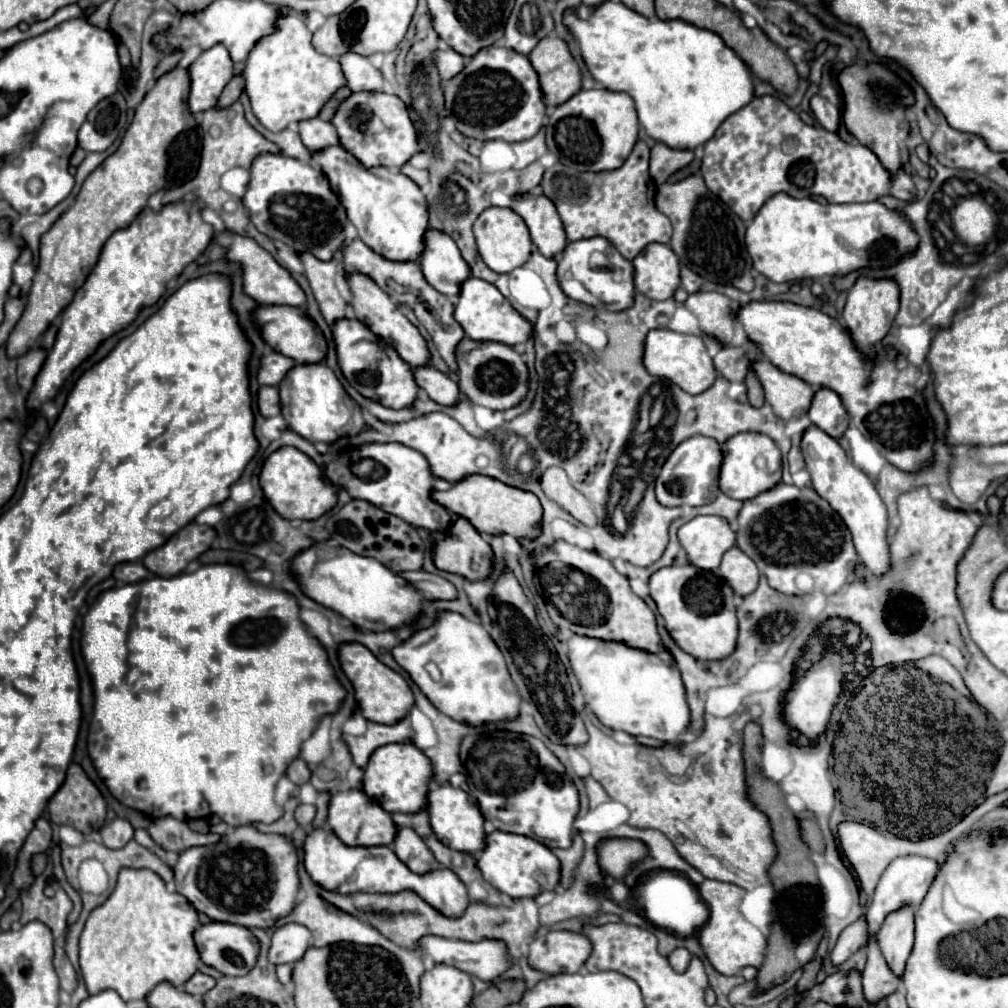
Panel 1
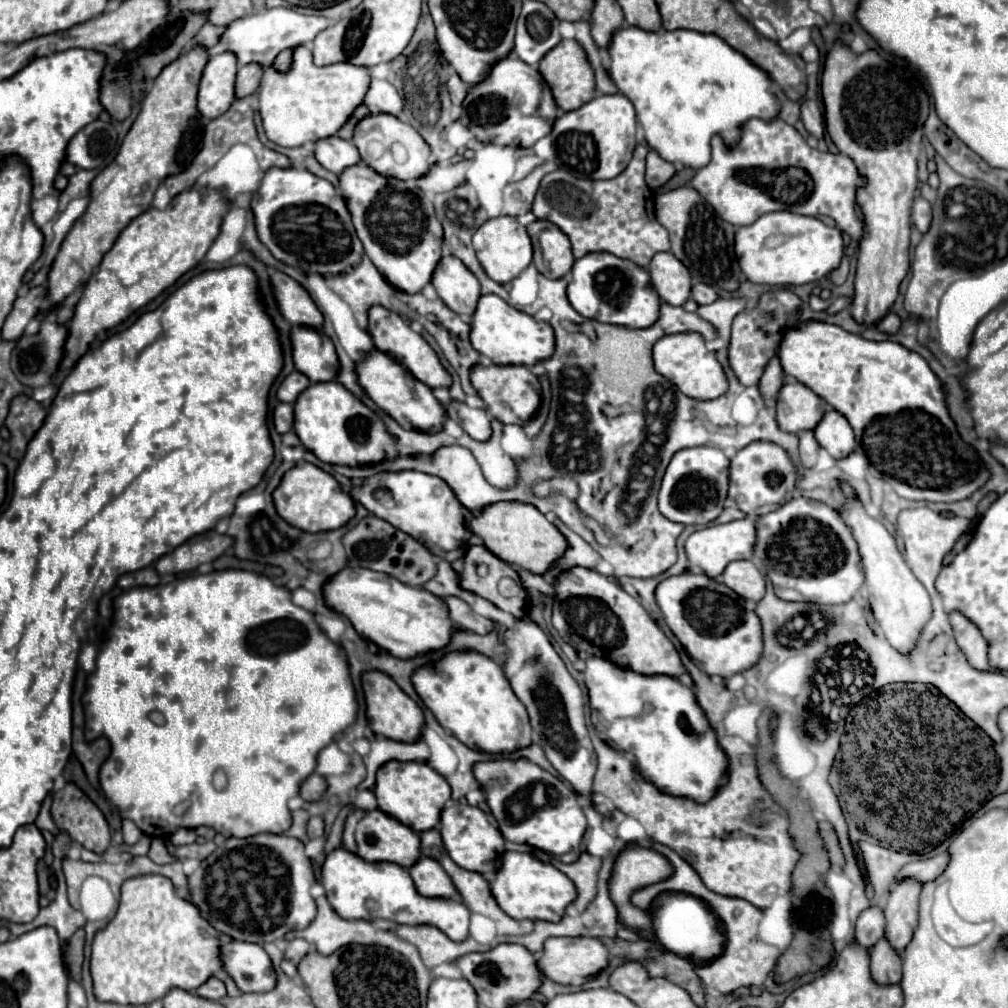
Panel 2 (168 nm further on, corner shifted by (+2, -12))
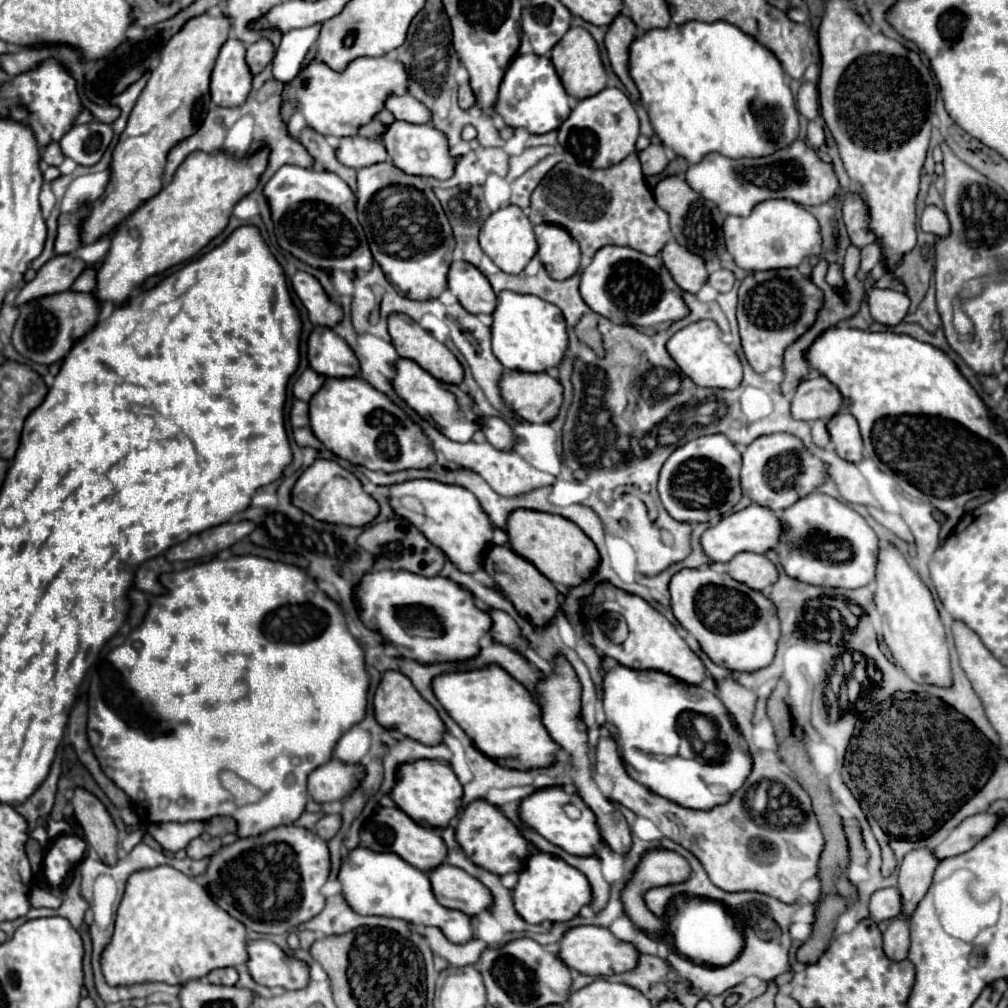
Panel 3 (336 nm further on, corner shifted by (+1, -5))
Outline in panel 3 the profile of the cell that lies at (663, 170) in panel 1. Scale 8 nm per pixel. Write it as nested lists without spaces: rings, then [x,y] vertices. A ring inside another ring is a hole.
[[[651,143],[647,149],[643,151],[637,151],[637,157],[641,161],[641,169],[643,173],[649,177],[649,175],[657,175],[665,169],[665,165],[669,163],[667,157],[665,157],[665,151],[661,145],[655,145]]]

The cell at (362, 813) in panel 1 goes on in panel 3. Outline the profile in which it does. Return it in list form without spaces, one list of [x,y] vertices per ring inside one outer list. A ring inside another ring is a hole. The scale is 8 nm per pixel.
[[[381,807],[379,813],[373,815],[365,823],[365,827],[361,829],[361,841],[365,843],[365,847],[369,847],[373,851],[395,853],[401,859],[405,859],[409,865],[413,865],[413,867],[417,867],[419,871],[425,871],[425,873],[439,867],[441,863],[445,863],[445,857],[447,857],[447,845],[443,845],[441,833],[435,831],[435,829],[429,831],[429,829],[417,825],[401,809]]]

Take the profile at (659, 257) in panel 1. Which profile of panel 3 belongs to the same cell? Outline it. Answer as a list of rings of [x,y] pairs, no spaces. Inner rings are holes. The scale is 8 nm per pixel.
[[[671,241],[663,247],[661,259],[683,291],[697,293],[707,283],[709,273],[705,269],[705,261],[701,257],[695,257],[695,253],[689,249],[683,249],[683,245],[677,241]]]

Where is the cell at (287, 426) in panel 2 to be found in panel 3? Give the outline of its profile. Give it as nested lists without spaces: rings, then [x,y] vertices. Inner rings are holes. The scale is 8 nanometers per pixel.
[[[295,401],[291,409],[291,425],[307,427],[309,425],[309,405],[305,401]]]

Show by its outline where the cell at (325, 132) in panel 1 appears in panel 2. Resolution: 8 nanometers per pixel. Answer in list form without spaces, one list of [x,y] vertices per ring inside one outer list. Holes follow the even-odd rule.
[[[328,136],[326,140],[316,140],[314,142],[314,158],[326,170],[330,170],[334,174],[340,174],[344,168],[362,162],[356,146],[338,136]]]

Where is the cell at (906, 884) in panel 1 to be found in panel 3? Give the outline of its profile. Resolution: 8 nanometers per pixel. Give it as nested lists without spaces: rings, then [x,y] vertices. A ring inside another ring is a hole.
[[[977,813],[973,817],[967,817],[941,845],[935,847],[935,855],[939,859],[945,859],[965,853],[983,837],[987,837],[987,833],[991,833],[991,829],[995,829],[997,825],[999,817],[995,817],[995,813]]]

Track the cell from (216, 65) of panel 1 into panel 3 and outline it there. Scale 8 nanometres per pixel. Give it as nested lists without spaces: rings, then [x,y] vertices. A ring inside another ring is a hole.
[[[229,39],[217,57],[211,75],[211,99],[221,107],[239,107],[251,93],[253,73],[245,61],[245,43]]]

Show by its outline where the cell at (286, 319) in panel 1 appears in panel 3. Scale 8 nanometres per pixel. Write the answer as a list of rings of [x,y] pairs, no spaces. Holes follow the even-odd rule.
[[[315,327],[309,337],[309,365],[325,377],[357,377],[359,361],[343,337],[329,327]]]

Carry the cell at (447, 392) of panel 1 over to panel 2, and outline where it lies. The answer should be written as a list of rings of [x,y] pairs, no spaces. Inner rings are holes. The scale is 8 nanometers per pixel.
[[[452,400],[446,404],[446,416],[458,422],[474,440],[488,440],[492,434],[490,416],[482,408],[470,408],[464,402]]]

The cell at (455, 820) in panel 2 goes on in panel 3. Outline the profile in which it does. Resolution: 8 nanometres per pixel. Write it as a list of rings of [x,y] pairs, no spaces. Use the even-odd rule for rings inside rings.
[[[477,799],[465,807],[463,817],[457,821],[457,841],[475,865],[479,865],[495,875],[505,875],[505,873],[513,873],[513,871],[519,873],[529,857],[529,841],[501,813],[501,809],[493,807],[485,799]]]

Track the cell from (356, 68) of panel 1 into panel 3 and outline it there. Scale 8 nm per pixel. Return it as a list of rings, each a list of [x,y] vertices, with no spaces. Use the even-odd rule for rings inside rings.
[[[391,95],[387,99],[387,109],[395,115],[395,119],[407,121],[407,123],[429,123],[431,121],[431,111],[417,101],[413,95]]]

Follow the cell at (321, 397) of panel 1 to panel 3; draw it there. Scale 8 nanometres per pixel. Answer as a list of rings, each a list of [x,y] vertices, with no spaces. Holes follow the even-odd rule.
[[[361,377],[327,379],[309,403],[309,419],[315,437],[335,455],[355,465],[383,473],[429,469],[437,465],[435,451],[423,429],[417,423],[411,423],[407,413],[385,393],[371,387]]]

